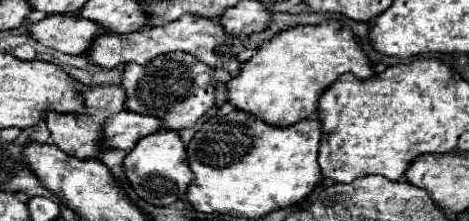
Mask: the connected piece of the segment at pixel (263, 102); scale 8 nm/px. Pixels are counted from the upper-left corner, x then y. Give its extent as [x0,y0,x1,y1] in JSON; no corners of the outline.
[227,20,375,126]

